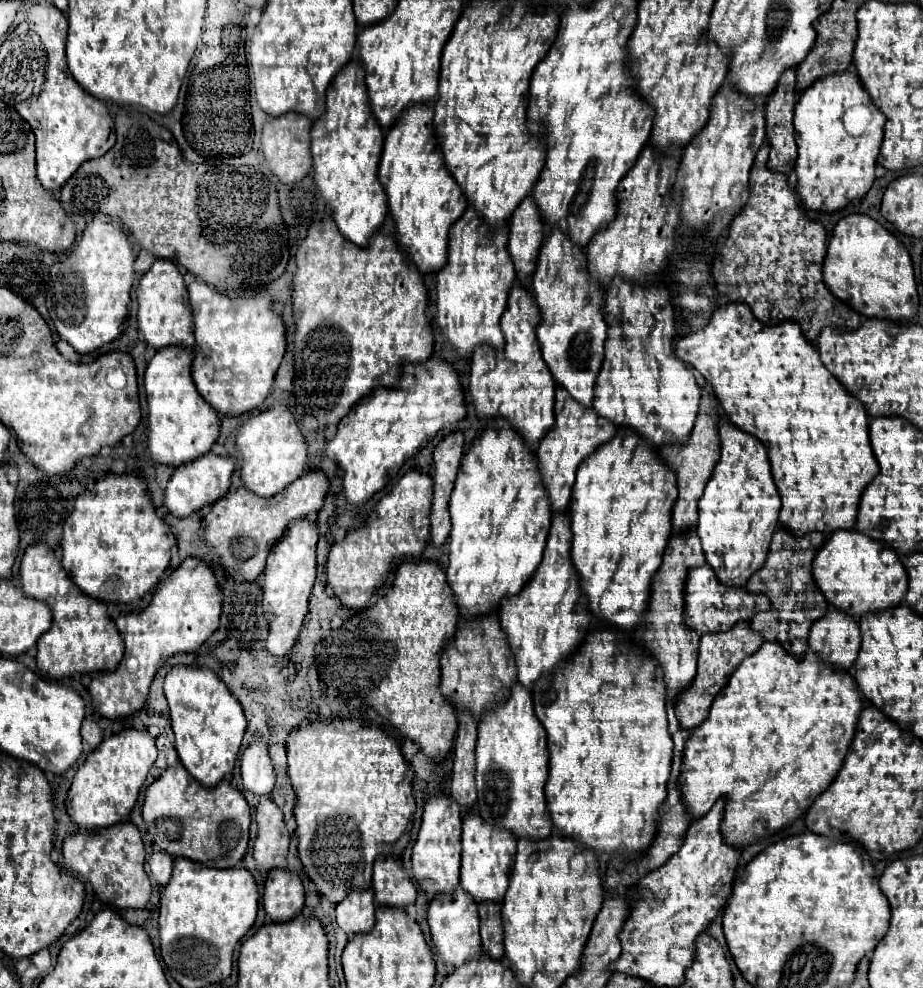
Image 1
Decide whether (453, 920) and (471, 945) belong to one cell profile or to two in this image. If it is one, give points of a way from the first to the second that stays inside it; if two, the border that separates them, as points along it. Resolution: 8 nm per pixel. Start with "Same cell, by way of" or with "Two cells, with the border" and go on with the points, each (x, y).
Same cell, by way of (465, 933)

